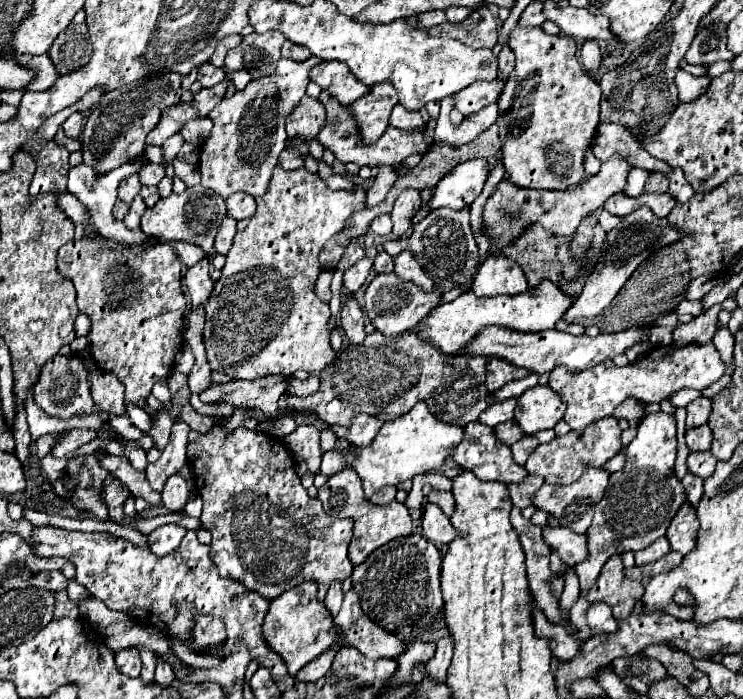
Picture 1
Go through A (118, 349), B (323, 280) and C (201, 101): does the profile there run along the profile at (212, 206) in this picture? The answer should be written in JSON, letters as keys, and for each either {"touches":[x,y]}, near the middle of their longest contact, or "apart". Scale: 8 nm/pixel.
{"A":{"touches":[164,241]},"B":"apart","C":"apart"}

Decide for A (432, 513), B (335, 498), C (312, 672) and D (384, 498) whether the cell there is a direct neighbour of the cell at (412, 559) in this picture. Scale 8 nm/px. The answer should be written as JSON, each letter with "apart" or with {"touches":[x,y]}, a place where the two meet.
{"A":{"touches":[429,539]},"B":{"touches":[380,546]},"C":"apart","D":"apart"}

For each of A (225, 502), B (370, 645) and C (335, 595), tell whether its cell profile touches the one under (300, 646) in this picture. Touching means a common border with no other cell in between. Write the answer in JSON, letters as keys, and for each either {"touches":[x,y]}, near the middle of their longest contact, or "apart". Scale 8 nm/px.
{"A":{"touches":[285,591]},"B":{"touches":[337,629]},"C":{"touches":[327,609]}}

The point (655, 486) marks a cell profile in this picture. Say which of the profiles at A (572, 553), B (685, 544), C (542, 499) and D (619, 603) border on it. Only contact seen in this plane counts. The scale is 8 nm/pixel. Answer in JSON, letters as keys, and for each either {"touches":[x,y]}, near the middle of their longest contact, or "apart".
{"A":{"touches":[587,550]},"B":{"touches":[674,516]},"C":{"touches":[597,503]},"D":{"touches":[599,573]}}

